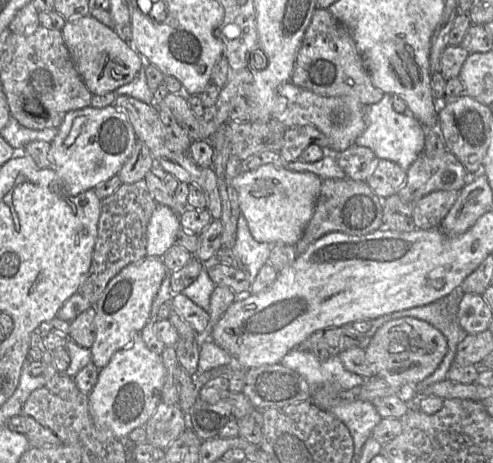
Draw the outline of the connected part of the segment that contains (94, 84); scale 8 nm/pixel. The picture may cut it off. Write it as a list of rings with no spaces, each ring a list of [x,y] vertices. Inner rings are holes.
[[[91,16],[67,20],[61,34],[79,75],[93,95],[115,92],[132,82],[142,68],[140,53],[122,40],[114,29]]]

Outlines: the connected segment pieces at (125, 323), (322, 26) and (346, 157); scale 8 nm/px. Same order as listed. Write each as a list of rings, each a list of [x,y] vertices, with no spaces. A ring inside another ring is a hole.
[[[144,257],[130,263],[112,278],[95,308],[95,340],[92,345],[92,363],[104,368],[119,350],[131,346],[133,337],[140,333],[151,317],[152,303],[167,273],[161,257]]]
[[[316,9],[297,53],[291,82],[323,97],[353,97],[363,106],[378,103],[384,93],[371,80],[349,30],[328,9]]]
[[[356,145],[337,155],[336,159],[345,176],[355,181],[366,181],[376,160],[379,159],[372,150]]]

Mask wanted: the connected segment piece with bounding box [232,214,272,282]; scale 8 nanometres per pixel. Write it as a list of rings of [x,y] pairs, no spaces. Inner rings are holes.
[[[241,214],[238,218],[236,241],[232,248],[251,282],[254,281],[261,267],[268,263],[271,244],[257,242],[251,235],[246,219]]]

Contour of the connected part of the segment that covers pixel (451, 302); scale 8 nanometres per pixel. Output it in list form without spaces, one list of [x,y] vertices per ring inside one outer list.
[[[457,288],[448,296],[430,304],[393,312],[374,319],[372,328],[367,333],[361,334],[360,347],[366,349],[376,331],[387,321],[406,316],[423,320],[443,333],[447,339],[448,350],[438,368],[416,387],[425,388],[432,383],[447,380],[447,373],[454,363],[458,344],[470,335],[461,328],[457,318],[459,303],[464,293],[461,288]]]

